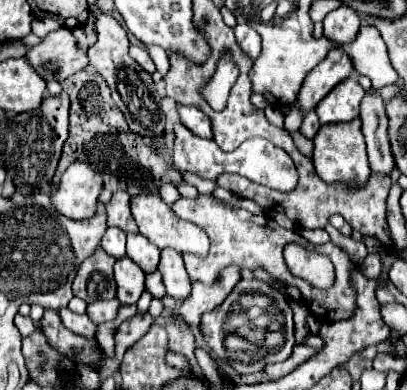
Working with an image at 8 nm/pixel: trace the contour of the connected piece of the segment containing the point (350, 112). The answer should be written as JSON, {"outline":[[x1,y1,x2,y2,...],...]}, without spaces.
{"outline":[[355,77,345,79,339,83,323,101,317,103,315,113,321,123,337,123,337,121,351,121,359,117,359,105,365,91]]}

